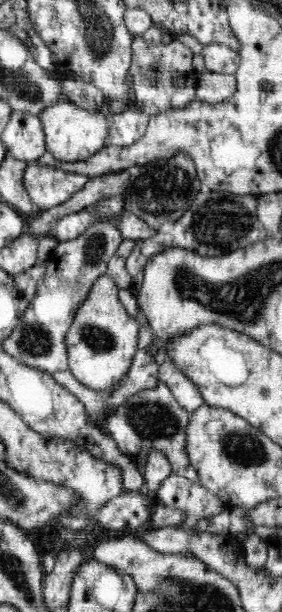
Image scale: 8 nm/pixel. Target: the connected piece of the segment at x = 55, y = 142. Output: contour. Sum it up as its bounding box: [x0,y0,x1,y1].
[38,100,109,161]

